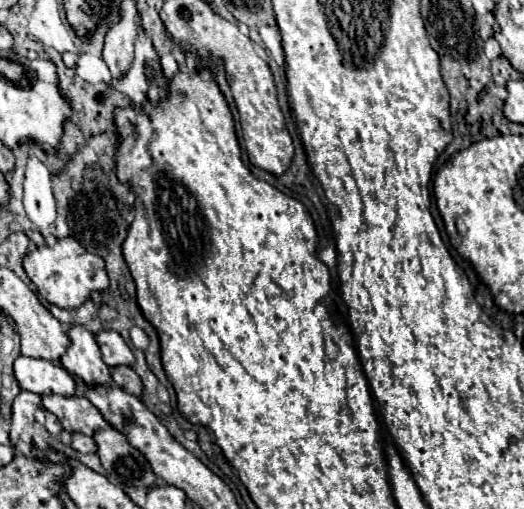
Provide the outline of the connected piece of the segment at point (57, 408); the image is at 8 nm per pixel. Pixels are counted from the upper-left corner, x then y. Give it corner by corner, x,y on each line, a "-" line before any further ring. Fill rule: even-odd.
81,394
75,396
41,396
41,404
47,412
55,414
67,432
81,432
91,436
95,430
107,428
109,424
101,412

